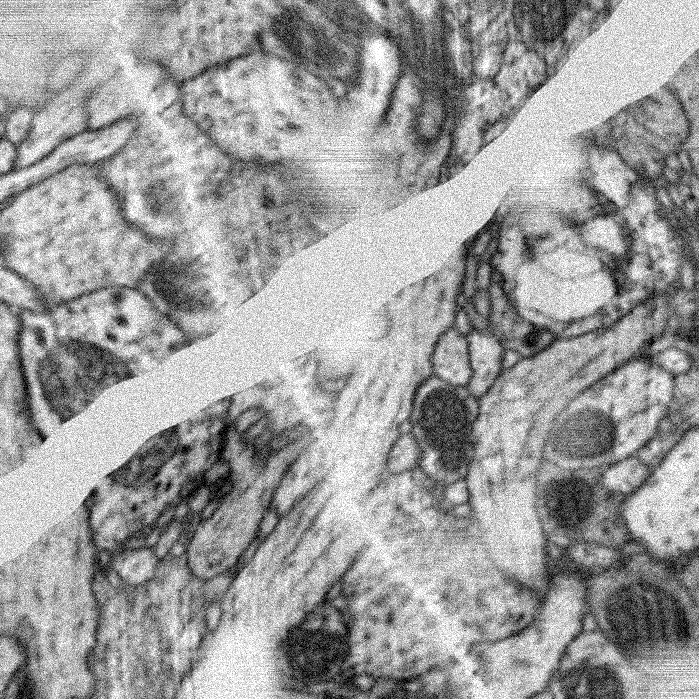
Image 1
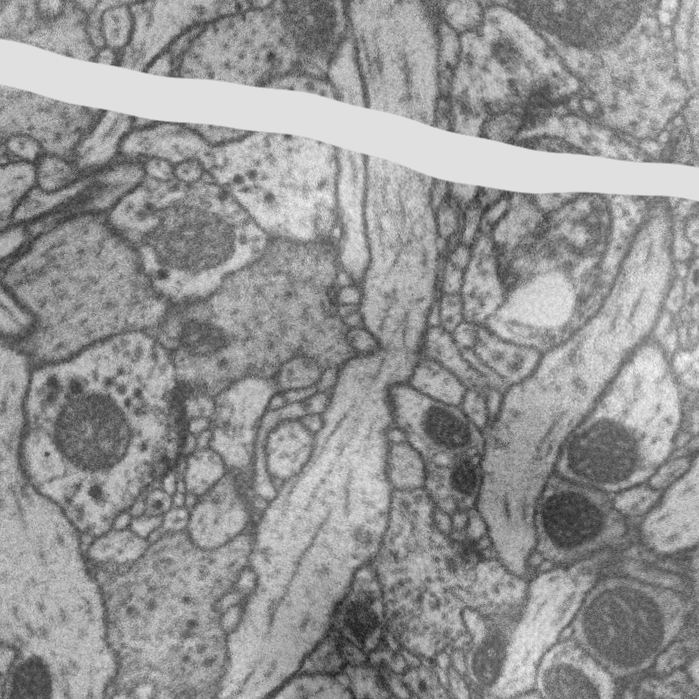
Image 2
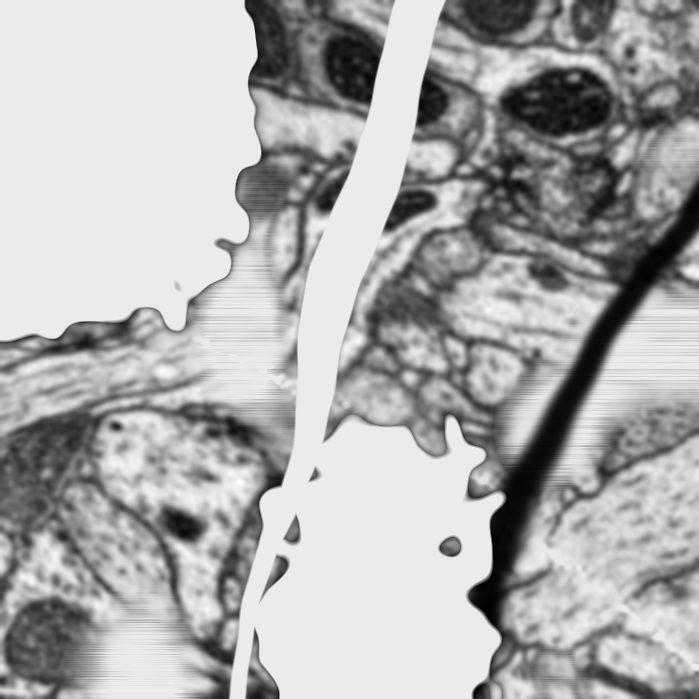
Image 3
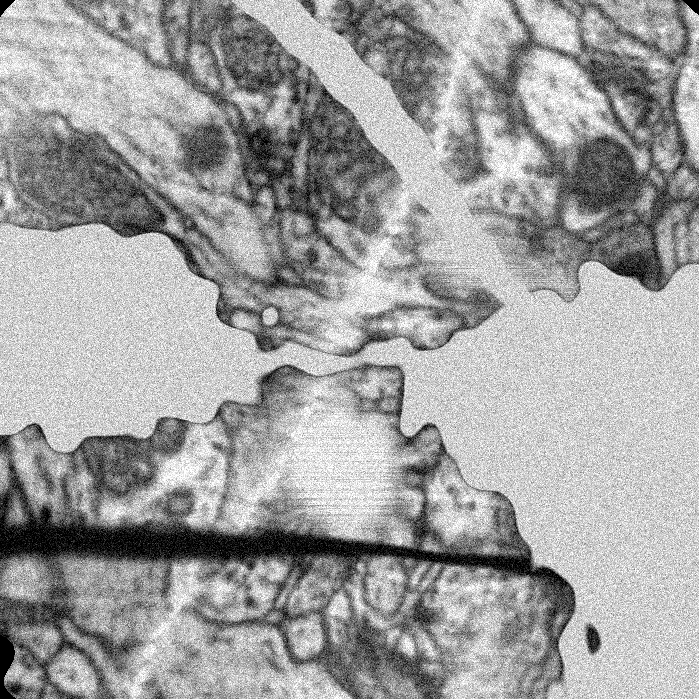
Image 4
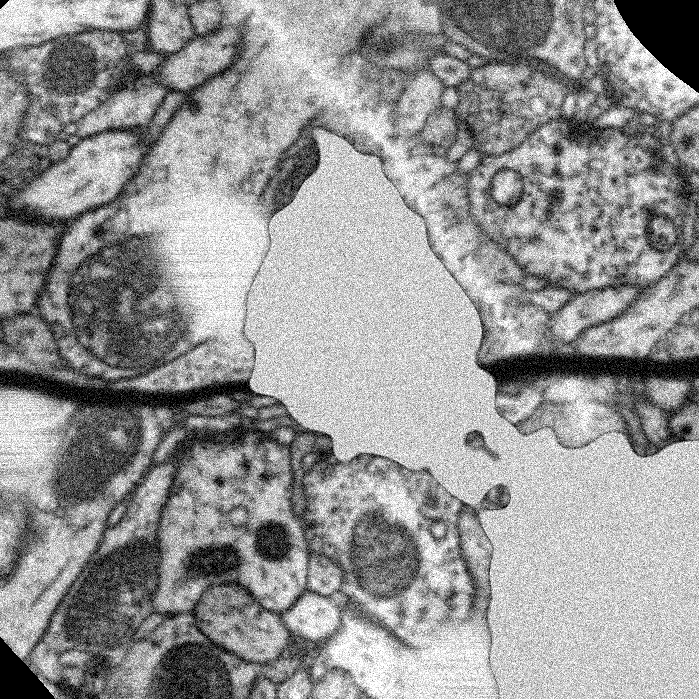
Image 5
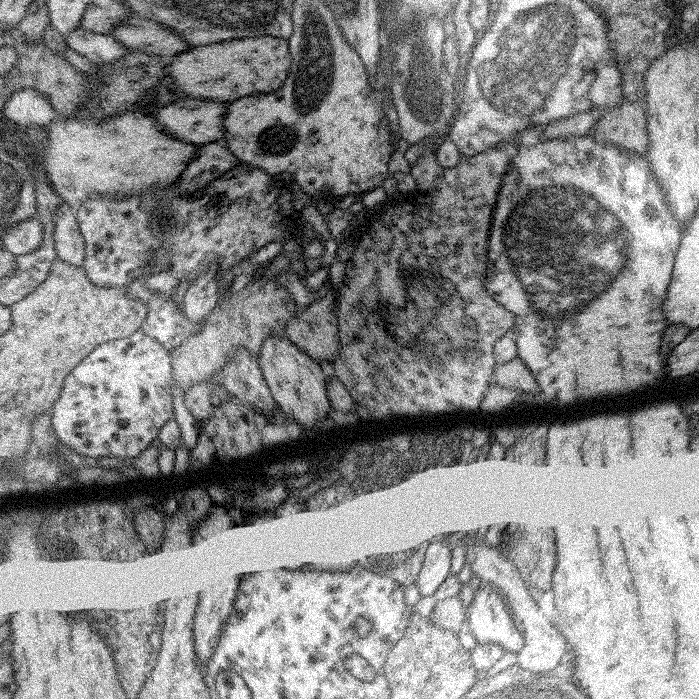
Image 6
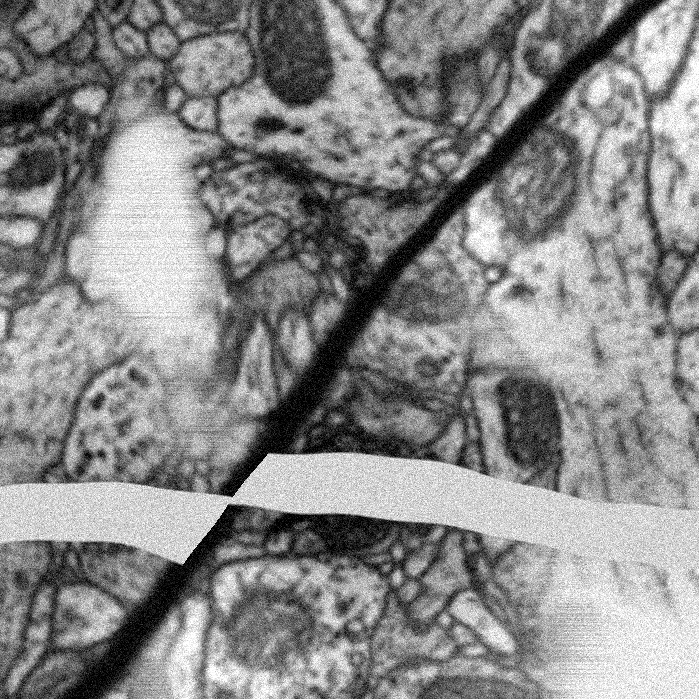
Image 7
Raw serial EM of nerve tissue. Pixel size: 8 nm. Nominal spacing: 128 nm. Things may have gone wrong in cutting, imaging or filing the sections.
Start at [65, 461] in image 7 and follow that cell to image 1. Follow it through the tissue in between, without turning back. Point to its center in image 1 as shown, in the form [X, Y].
[107, 380]

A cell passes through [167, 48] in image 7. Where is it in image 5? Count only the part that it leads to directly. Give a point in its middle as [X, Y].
[262, 697]

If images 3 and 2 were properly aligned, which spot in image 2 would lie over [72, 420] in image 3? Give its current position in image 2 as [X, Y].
[345, 61]

